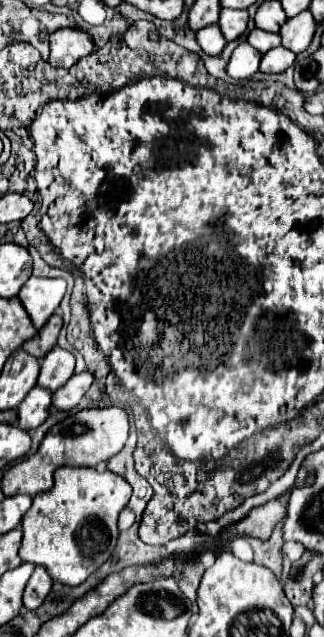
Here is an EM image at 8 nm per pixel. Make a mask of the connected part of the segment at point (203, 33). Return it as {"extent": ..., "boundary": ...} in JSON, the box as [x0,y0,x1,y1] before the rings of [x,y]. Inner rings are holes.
{"extent":[197,24,227,56],"boundary":[[[219,24],[201,28],[197,32],[197,42],[203,48],[203,52],[211,54],[211,56],[219,56],[223,52],[223,48],[227,46],[227,40],[223,40],[223,32],[219,32]]]}

